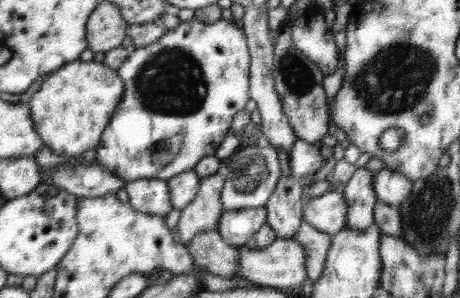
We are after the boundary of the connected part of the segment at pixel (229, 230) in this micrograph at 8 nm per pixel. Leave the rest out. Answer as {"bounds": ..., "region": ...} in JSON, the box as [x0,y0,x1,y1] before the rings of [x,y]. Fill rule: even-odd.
{"bounds":[217,207,267,246],"region":[[[264,207],[225,211],[217,230],[220,231],[222,239],[226,243],[244,246],[252,234],[258,232],[260,226],[264,226],[264,222],[267,222]]]}

